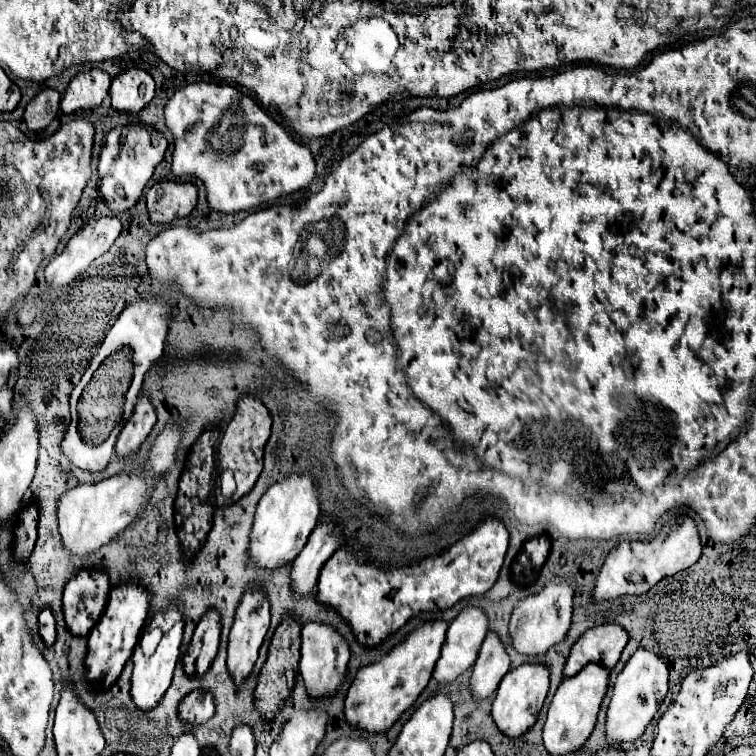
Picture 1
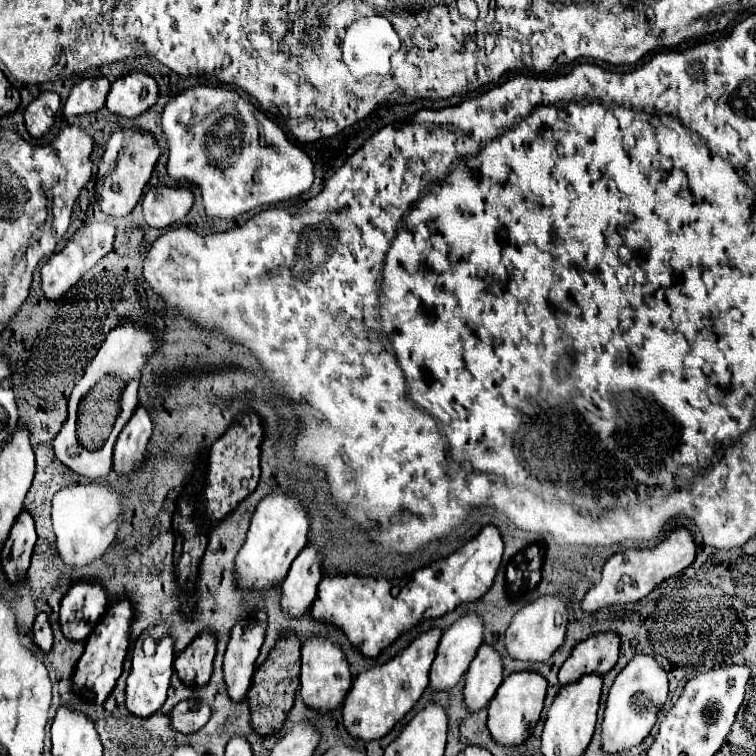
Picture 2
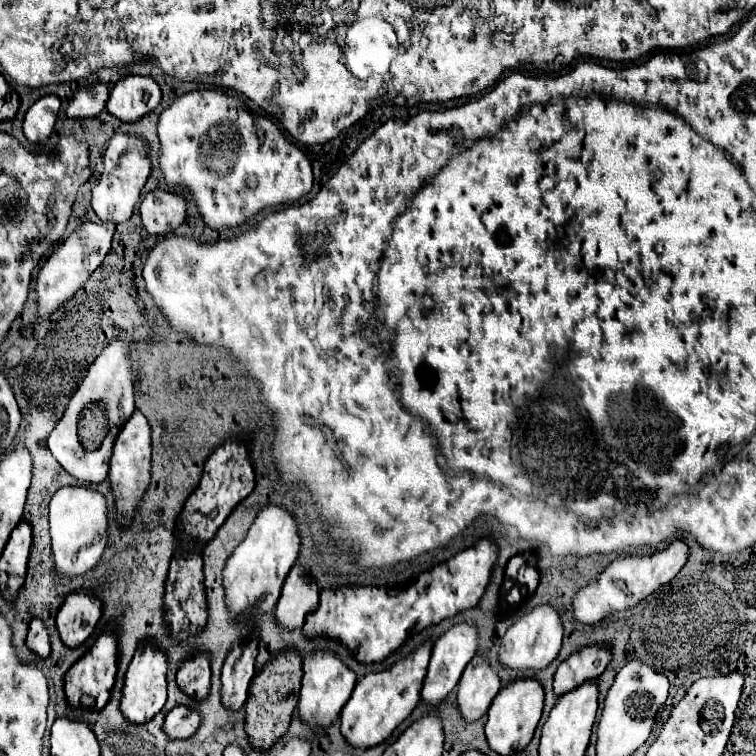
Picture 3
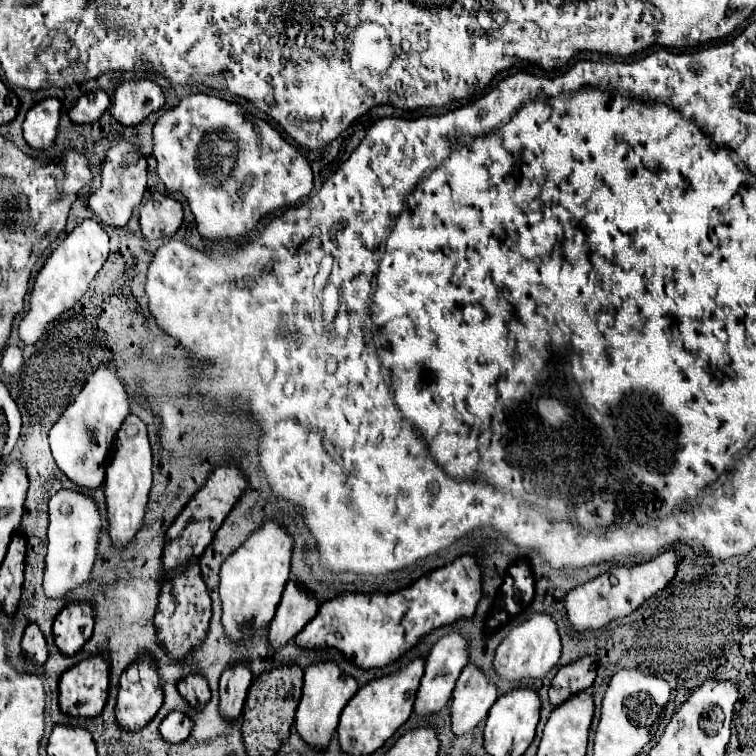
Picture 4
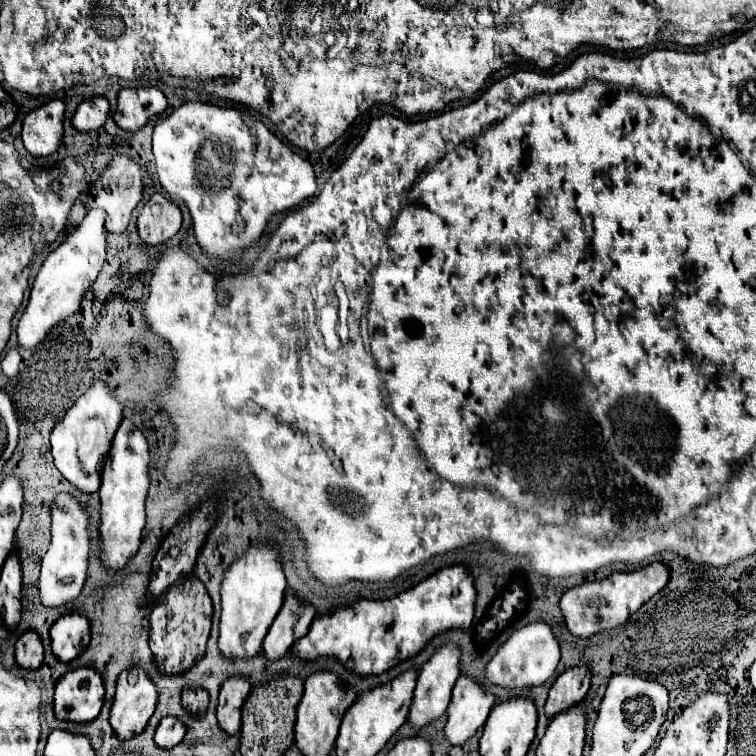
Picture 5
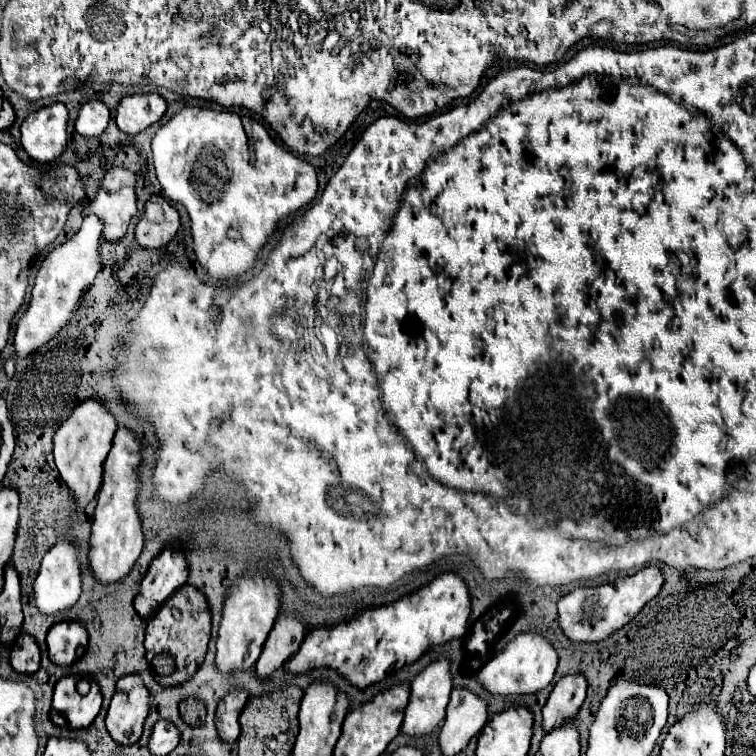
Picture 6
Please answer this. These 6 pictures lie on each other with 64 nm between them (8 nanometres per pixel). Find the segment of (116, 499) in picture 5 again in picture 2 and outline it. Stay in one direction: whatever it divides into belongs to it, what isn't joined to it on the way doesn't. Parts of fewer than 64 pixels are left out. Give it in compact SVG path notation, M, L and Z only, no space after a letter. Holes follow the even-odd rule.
M138 406L120 432L114 446L114 470L120 474L128 474L136 464L144 460L146 444L152 436L152 420L144 406Z

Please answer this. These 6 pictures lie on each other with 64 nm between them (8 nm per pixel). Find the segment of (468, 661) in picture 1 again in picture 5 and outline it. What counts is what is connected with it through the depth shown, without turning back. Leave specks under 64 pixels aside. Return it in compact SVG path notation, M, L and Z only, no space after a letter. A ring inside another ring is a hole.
M446 642L422 666L420 676L416 680L414 700L412 700L412 708L410 708L410 714L408 714L408 720L416 728L426 726L428 722L440 718L446 712L448 702L450 702L450 694L452 694L452 688L454 688L454 682L456 682L458 676L460 676L460 648L456 644L452 644L452 642Z

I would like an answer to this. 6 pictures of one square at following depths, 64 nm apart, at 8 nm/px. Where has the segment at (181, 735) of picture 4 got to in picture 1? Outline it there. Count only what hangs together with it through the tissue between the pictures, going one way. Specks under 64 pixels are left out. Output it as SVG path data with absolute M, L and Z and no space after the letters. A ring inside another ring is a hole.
M198 690L190 692L182 702L180 702L180 718L190 724L200 724L214 714L214 698L208 690Z

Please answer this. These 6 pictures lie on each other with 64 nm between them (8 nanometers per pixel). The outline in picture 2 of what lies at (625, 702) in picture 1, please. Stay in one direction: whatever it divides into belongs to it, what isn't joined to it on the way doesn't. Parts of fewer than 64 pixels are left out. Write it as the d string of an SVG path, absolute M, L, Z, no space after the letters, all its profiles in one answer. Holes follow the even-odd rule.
M636 654L626 668L616 676L602 722L602 748L608 754L618 754L640 744L648 732L652 730L660 708L664 706L668 696L668 680L666 670L648 654Z

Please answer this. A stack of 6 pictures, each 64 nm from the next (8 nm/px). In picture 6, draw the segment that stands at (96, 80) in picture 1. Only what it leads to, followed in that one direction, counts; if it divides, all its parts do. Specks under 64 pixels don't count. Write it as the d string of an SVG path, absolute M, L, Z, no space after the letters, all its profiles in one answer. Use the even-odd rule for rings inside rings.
M102 100L86 102L76 118L76 132L88 138L96 138L106 130L108 120L110 120L110 110Z

